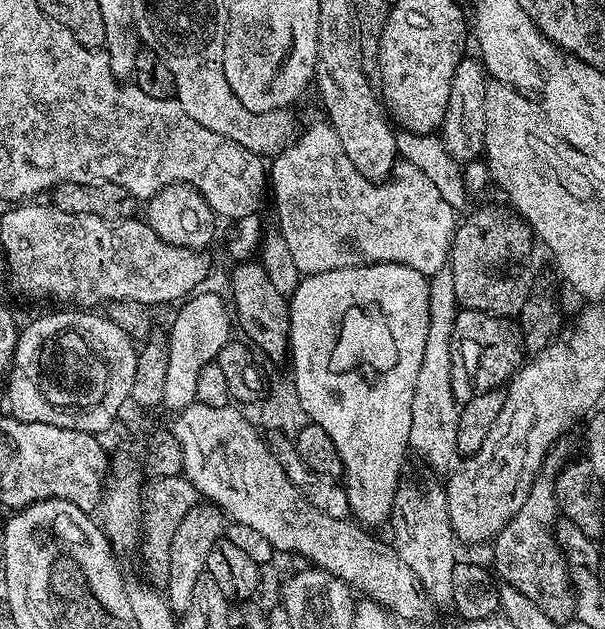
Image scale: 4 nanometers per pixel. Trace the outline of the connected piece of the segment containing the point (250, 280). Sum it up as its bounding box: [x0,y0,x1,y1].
[229,262,290,362]

